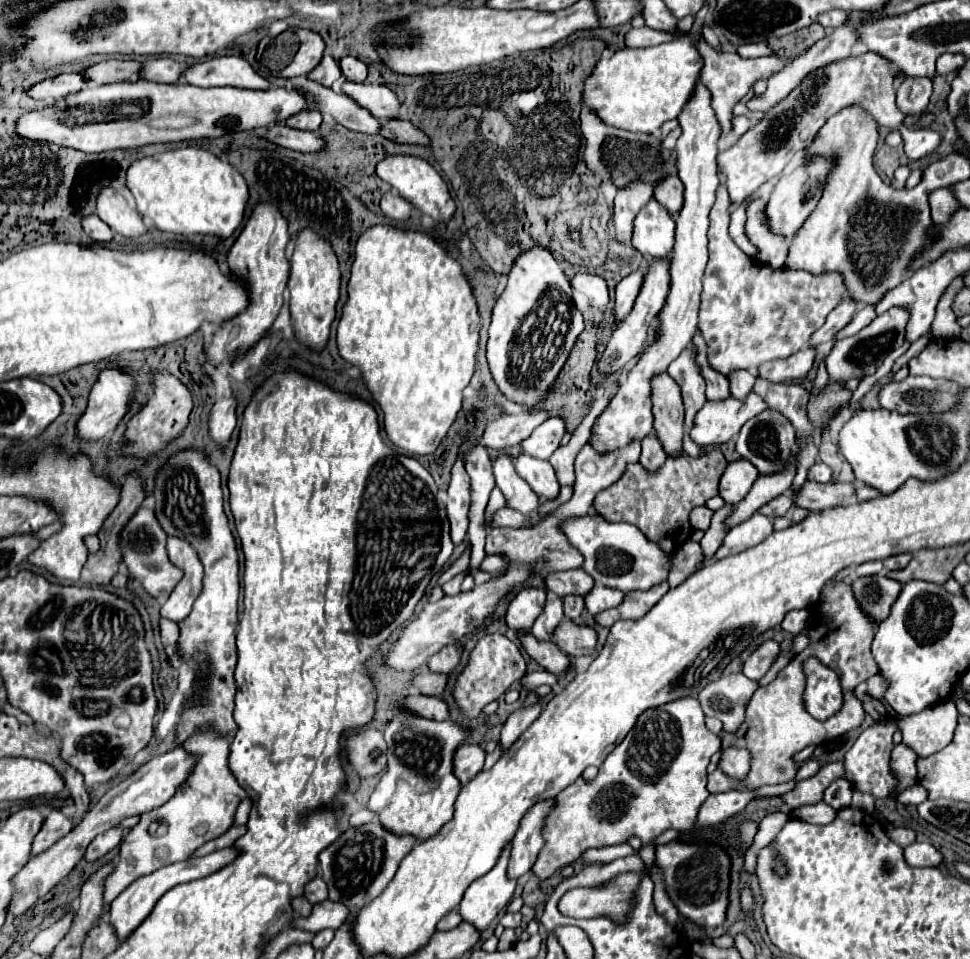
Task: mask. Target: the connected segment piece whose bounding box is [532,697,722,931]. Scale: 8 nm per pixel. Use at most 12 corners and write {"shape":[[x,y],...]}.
{"shape":[[694,697],[644,711],[592,781],[558,793],[532,873],[642,839],[653,903],[682,930],[654,840],[696,843],[722,739]]}

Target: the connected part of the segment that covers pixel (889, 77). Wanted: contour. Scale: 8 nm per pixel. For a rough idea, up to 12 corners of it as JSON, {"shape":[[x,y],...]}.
{"shape":[[876,53],[814,71],[718,153],[732,203],[778,177],[838,111],[900,131],[910,159],[940,135],[910,131],[894,67]]}

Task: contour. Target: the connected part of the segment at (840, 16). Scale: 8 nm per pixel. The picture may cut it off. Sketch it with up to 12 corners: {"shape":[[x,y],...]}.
{"shape":[[844,11],[820,15],[820,23],[832,29],[848,25],[850,15]]}

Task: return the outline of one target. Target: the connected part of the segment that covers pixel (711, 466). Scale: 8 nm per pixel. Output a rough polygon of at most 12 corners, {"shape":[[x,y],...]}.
{"shape":[[716,447],[628,463],[594,497],[664,553],[692,533],[688,513],[718,495]]}

